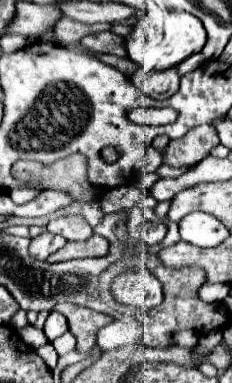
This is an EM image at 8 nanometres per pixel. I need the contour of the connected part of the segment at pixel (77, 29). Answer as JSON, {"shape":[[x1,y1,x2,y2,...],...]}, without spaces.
{"shape":[[62,16,62,20,56,24,54,28,54,38,58,44,66,44,66,46,72,46,72,44,78,44,82,36,88,36,88,34,94,34,94,32,102,32,102,30,110,30,112,26,110,24,80,24,80,22,74,22,74,20,68,20,66,16]]}

